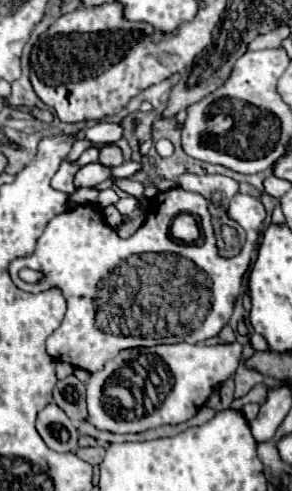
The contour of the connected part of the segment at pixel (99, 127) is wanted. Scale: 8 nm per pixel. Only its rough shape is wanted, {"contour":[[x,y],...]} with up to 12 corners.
{"contour":[[109,122],[91,124],[85,138],[91,142],[115,144],[121,126]]}

